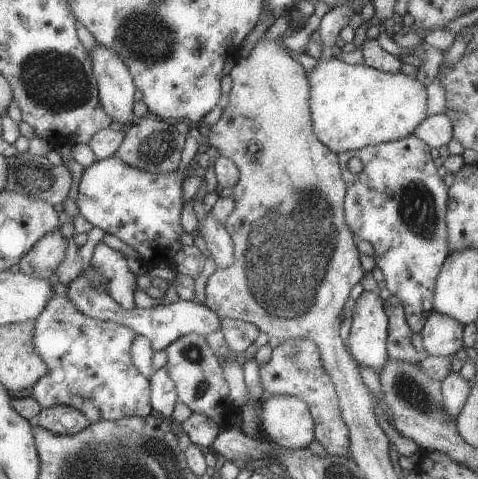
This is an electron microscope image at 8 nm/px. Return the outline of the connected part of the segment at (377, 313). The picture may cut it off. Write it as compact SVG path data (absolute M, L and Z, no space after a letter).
M363 291L355 300L352 314L351 331L349 333L348 348L362 366L373 368L378 374L386 364L386 345L389 331L389 318L385 311L384 301L378 291Z

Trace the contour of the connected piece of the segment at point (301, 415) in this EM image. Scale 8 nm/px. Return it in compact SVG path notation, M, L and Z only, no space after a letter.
M274 395L258 411L264 436L285 449L305 449L315 439L315 422L307 404L296 397Z

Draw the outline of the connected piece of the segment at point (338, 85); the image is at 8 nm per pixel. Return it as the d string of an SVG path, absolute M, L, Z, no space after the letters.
M332 57L318 60L307 81L314 134L337 155L410 136L429 115L427 86L402 72L385 73Z

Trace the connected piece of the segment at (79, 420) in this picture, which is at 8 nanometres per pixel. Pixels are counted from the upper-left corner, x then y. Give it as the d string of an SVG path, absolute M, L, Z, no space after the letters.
M54 405L43 408L37 416L39 424L46 430L59 435L73 435L88 428L91 423L88 417L76 407L68 405Z

